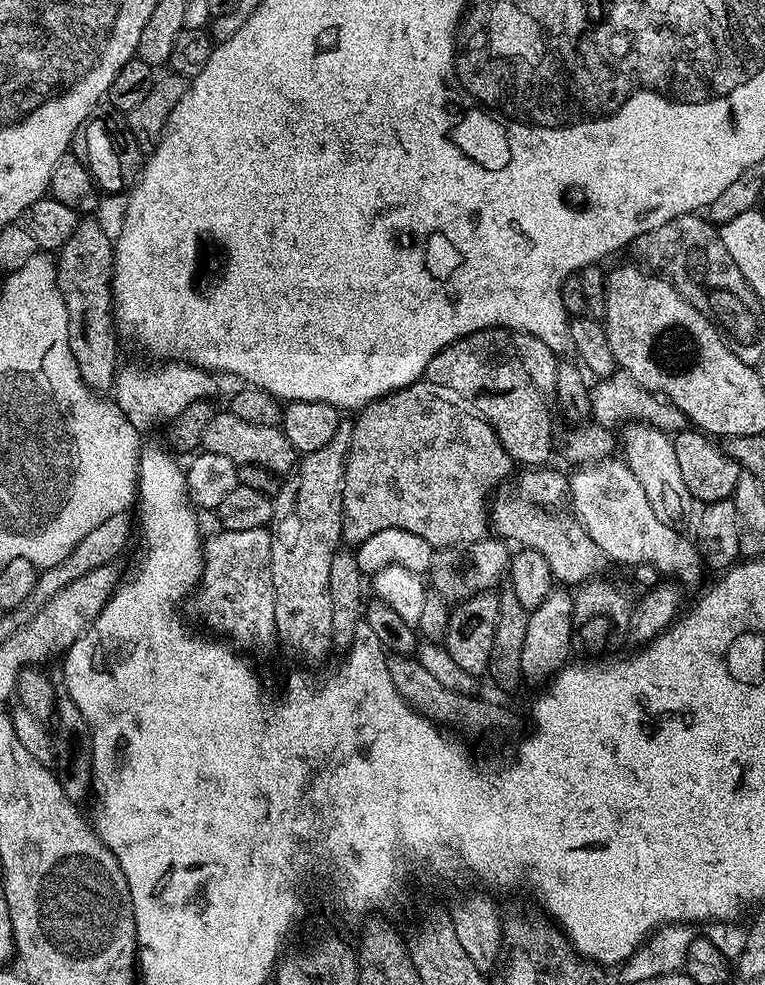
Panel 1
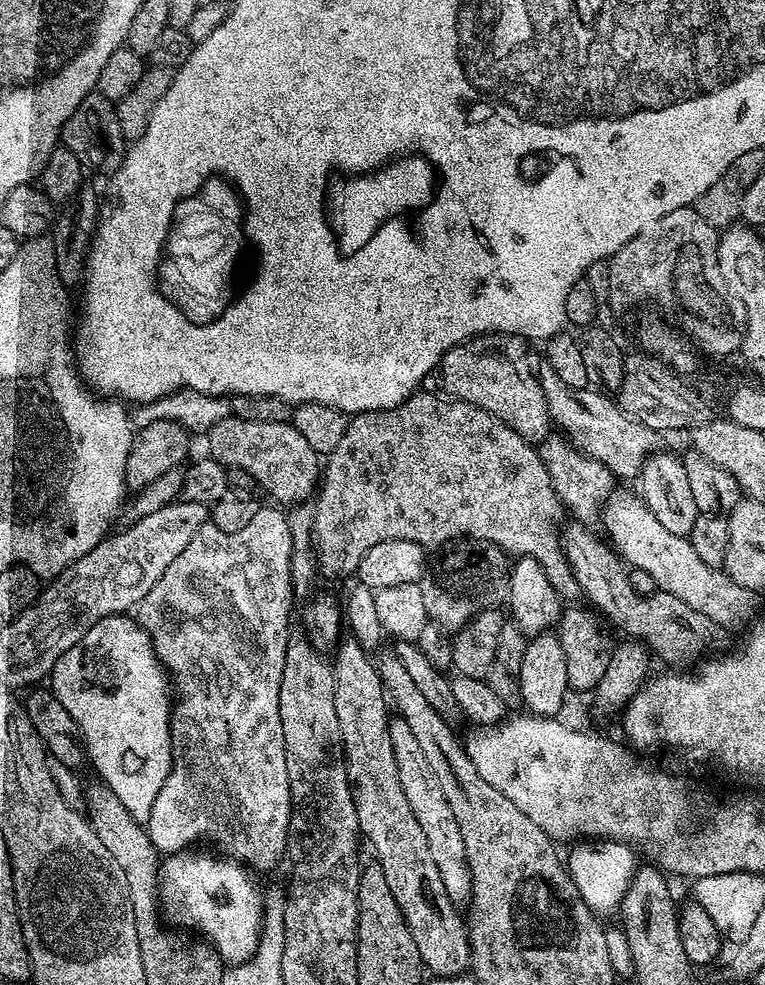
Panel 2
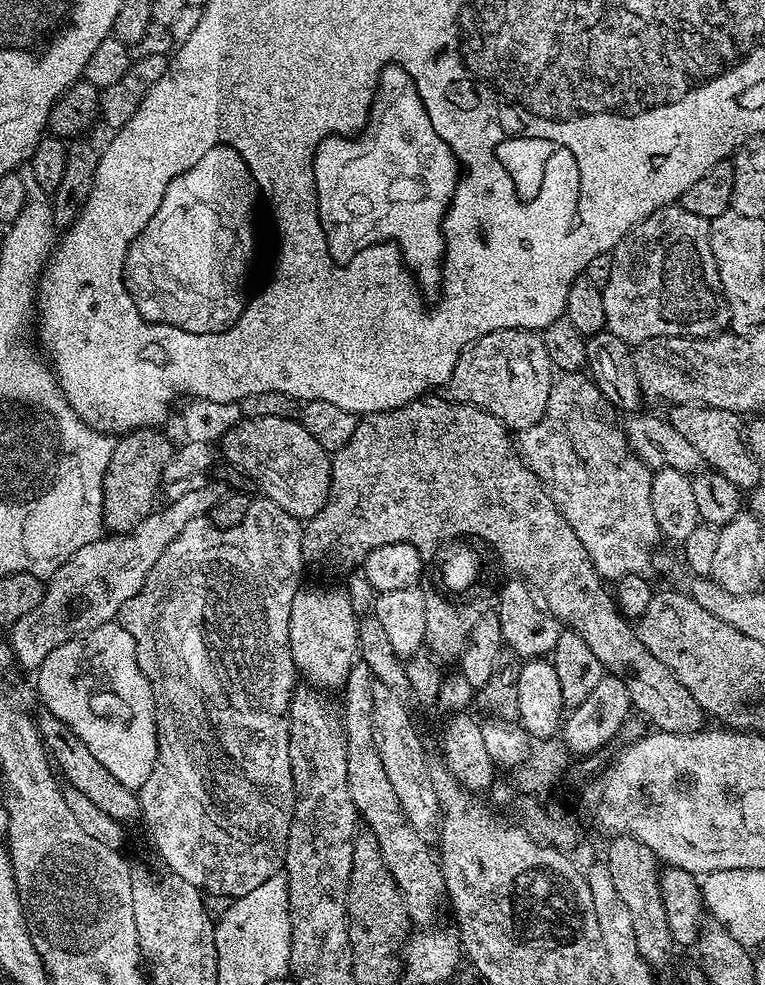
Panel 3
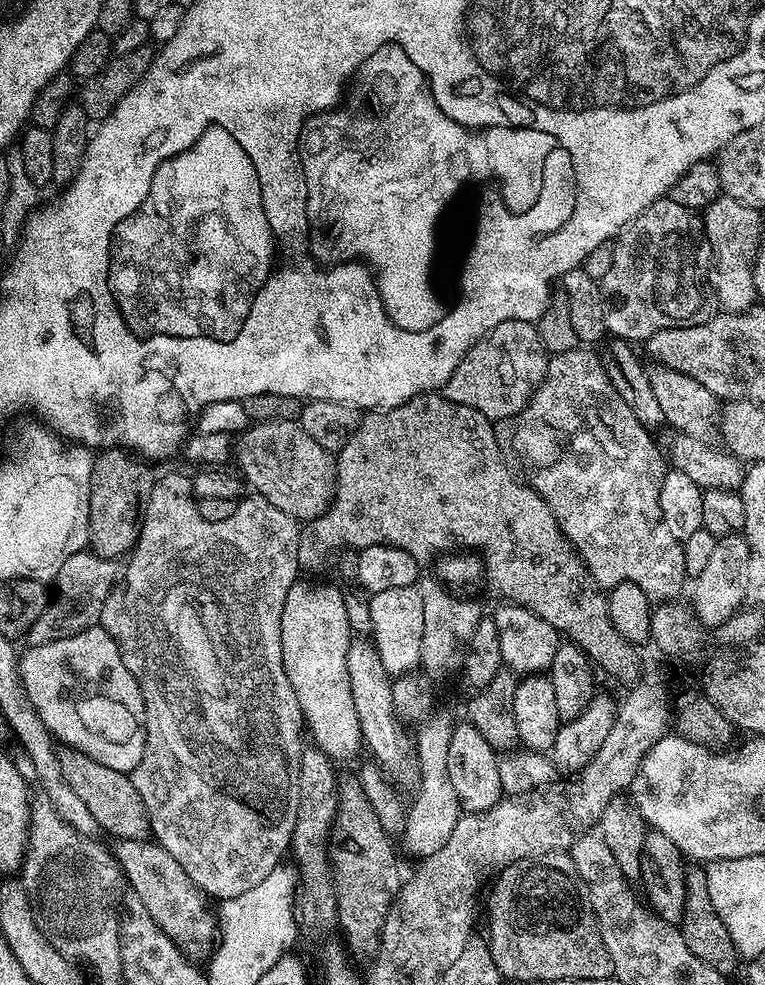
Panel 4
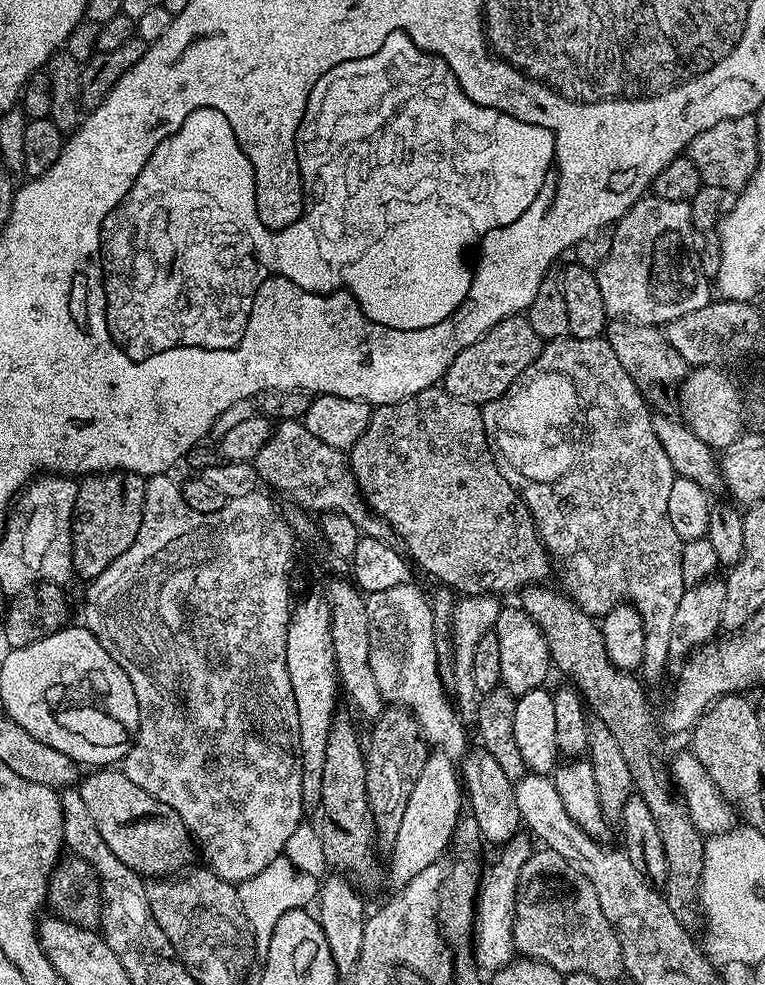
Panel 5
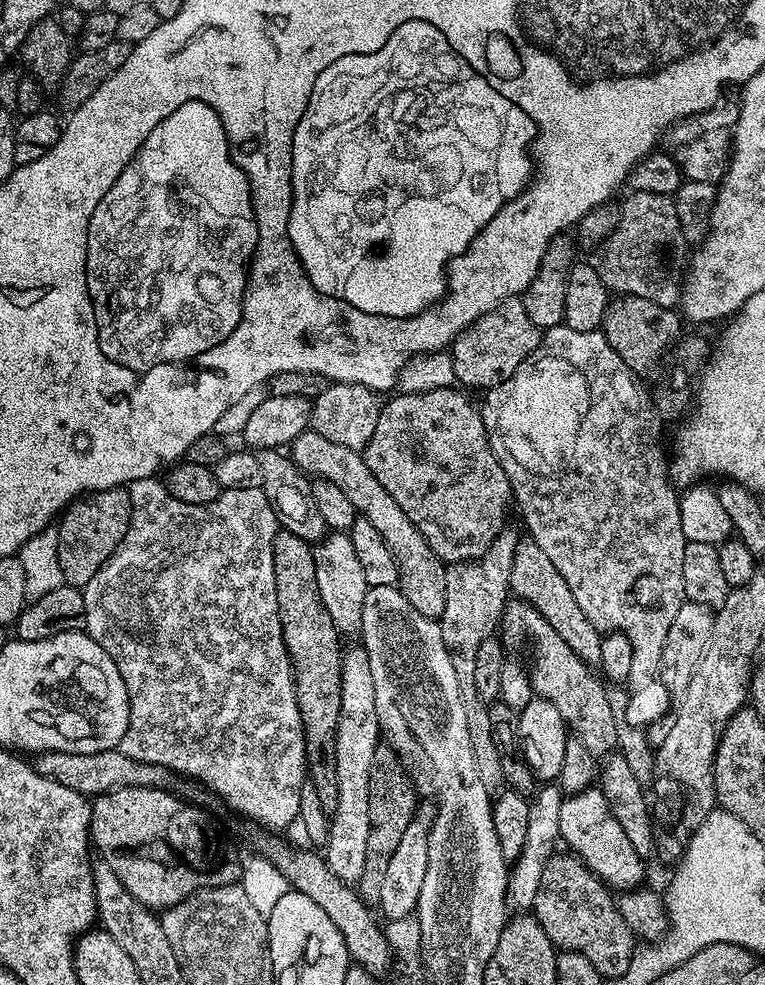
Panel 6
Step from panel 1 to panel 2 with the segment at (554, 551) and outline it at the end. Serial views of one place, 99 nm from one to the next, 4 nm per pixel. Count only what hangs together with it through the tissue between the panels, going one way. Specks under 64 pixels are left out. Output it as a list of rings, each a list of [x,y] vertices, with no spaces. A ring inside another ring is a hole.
[[[572,522],[568,529],[563,529],[562,536],[568,564],[581,593],[585,597],[588,595],[587,603],[597,604],[601,612],[599,615],[609,616],[625,632],[625,637],[645,644],[655,659],[657,656],[665,660],[668,666],[695,665],[705,655],[703,652],[707,650],[708,643],[718,632],[717,625],[706,618],[706,614],[698,614],[698,610],[686,606],[682,598],[674,598],[674,594],[659,590],[649,596],[638,596],[630,586],[627,571],[623,567],[620,569],[621,557],[607,543],[599,544],[583,523]]]

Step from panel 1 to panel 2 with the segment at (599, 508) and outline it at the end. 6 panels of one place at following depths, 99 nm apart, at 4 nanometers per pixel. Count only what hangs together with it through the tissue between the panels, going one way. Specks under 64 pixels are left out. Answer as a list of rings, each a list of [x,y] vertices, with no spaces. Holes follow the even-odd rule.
[[[613,491],[602,509],[604,526],[608,530],[607,539],[615,551],[631,567],[647,570],[659,591],[682,598],[686,606],[698,610],[698,614],[706,614],[713,624],[720,626],[724,619],[738,619],[740,611],[748,604],[749,589],[738,586],[721,569],[706,566],[702,558],[694,554],[694,546],[688,537],[670,534],[670,530],[666,530],[666,526],[654,518],[639,495],[631,496],[628,492],[620,491]]]

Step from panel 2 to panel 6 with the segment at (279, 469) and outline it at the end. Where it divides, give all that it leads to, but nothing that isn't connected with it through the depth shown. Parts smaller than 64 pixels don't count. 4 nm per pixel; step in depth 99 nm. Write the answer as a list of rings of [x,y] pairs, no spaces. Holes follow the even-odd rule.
[[[309,430],[292,440],[290,457],[301,472],[317,472],[321,481],[338,486],[338,490],[342,490],[342,494],[350,498],[357,513],[364,516],[366,522],[370,522],[370,526],[378,530],[378,534],[382,534],[382,542],[386,542],[390,554],[394,554],[400,575],[398,587],[406,602],[410,602],[410,606],[414,606],[418,614],[439,618],[446,606],[446,565],[438,559],[434,550],[430,550],[418,526],[414,526],[414,522],[406,518],[402,506],[398,506],[398,502],[390,498],[390,492],[382,486],[382,482],[378,482],[378,478],[370,474],[370,466],[366,466],[363,455],[346,446],[338,446],[338,442],[330,442],[330,438],[322,438],[322,434]]]

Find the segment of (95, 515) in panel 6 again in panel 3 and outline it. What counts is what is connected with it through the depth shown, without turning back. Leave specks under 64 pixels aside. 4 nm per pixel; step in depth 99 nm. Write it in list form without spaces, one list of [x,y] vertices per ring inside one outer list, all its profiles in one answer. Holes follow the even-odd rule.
[[[139,428],[137,432],[125,432],[112,445],[110,464],[104,475],[104,527],[109,533],[128,532],[153,511],[156,487],[161,487],[164,467],[170,462],[174,444],[163,436],[163,431]]]

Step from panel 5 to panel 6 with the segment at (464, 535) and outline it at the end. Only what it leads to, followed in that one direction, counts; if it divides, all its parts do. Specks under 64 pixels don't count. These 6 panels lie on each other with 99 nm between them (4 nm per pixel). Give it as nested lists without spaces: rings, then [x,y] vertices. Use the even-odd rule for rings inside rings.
[[[456,386],[396,394],[389,404],[387,401],[381,407],[378,426],[374,426],[374,435],[362,453],[366,466],[370,466],[370,474],[402,506],[406,518],[418,526],[430,550],[445,565],[467,564],[488,552],[497,543],[496,535],[503,530],[508,516],[508,503],[511,505],[514,500],[512,484],[506,470],[502,470],[501,457],[493,441],[488,438],[479,407],[472,405],[463,394]]]

